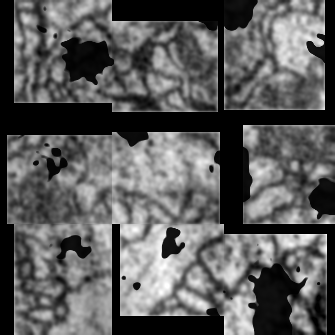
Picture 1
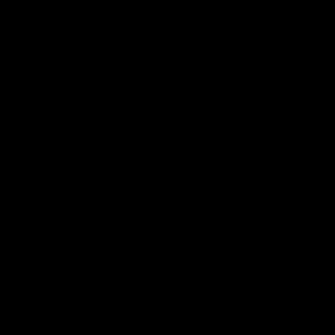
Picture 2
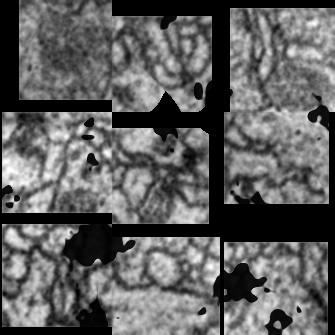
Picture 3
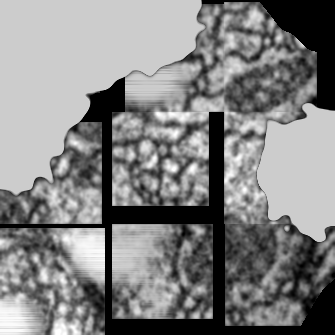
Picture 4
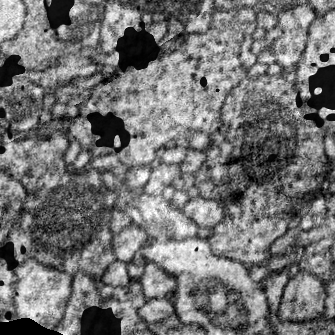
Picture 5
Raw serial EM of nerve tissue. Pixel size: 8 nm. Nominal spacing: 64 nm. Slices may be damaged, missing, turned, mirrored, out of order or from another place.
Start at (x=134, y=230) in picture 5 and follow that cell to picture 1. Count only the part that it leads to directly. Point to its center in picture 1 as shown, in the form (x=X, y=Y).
(x=196, y=279)

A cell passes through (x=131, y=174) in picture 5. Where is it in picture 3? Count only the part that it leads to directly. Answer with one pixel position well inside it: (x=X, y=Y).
(x=231, y=135)

